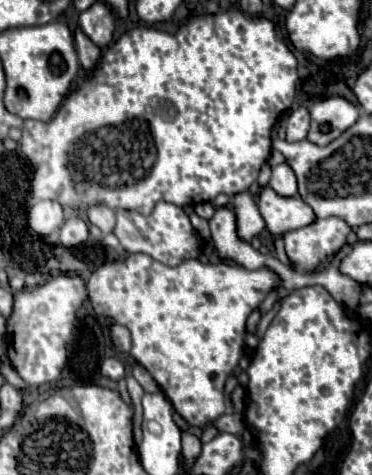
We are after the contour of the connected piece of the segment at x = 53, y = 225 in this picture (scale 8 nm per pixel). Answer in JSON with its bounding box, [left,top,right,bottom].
[29,200,65,236]

